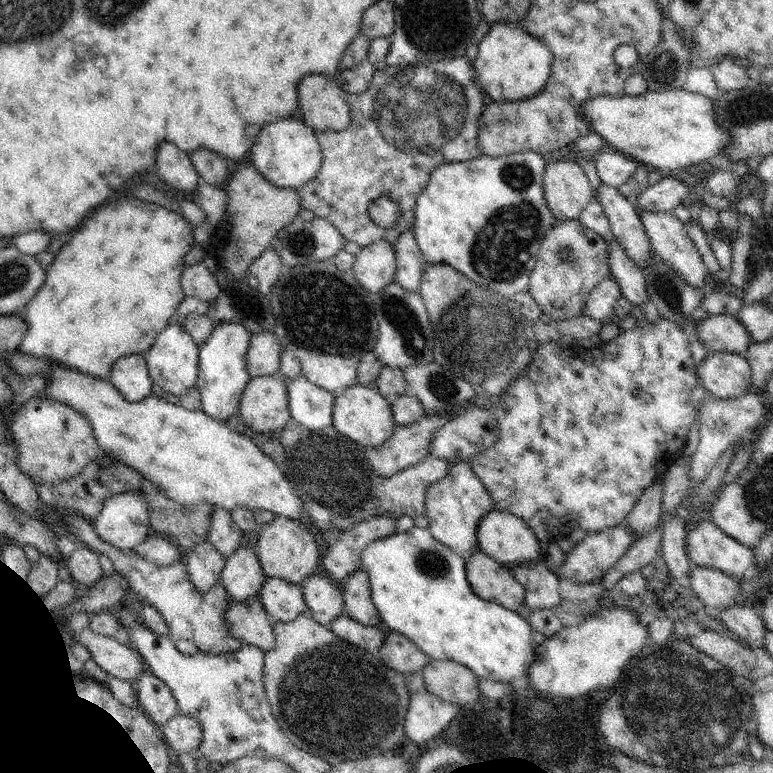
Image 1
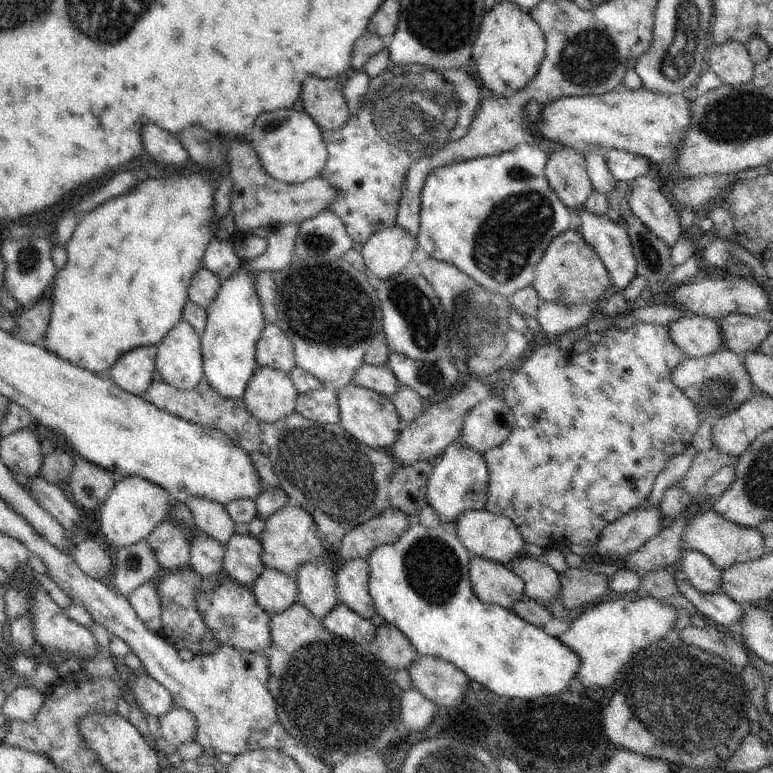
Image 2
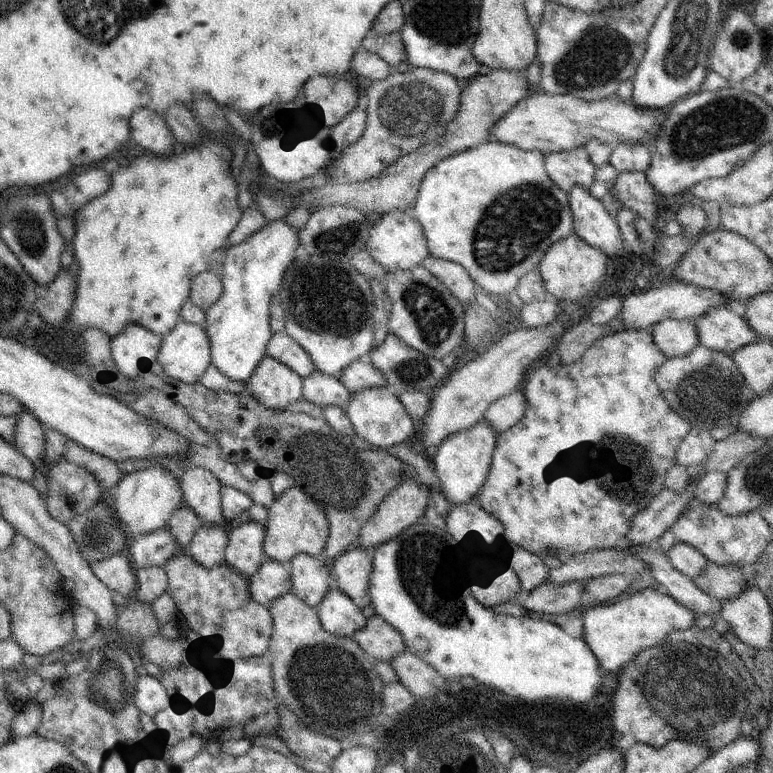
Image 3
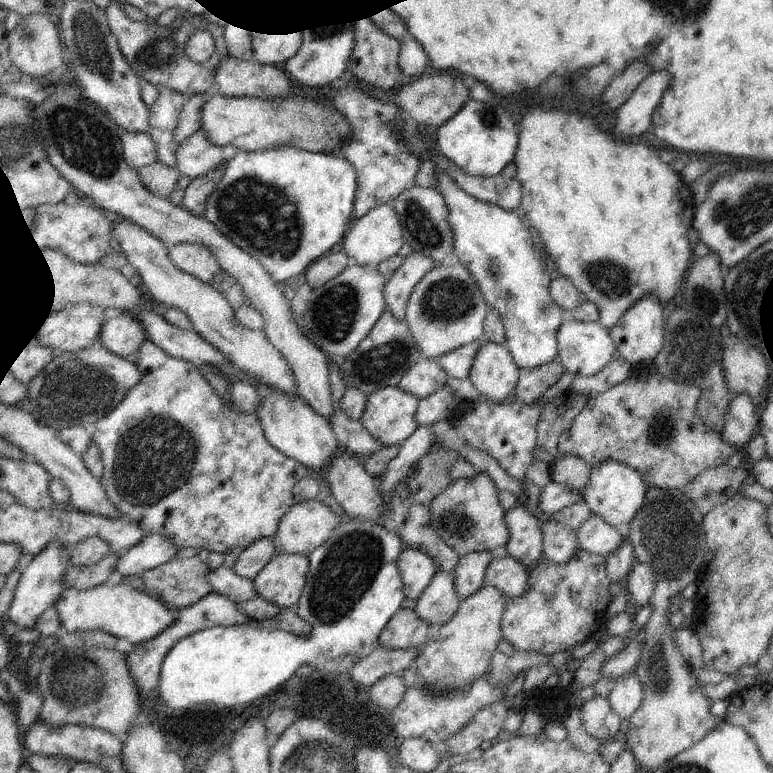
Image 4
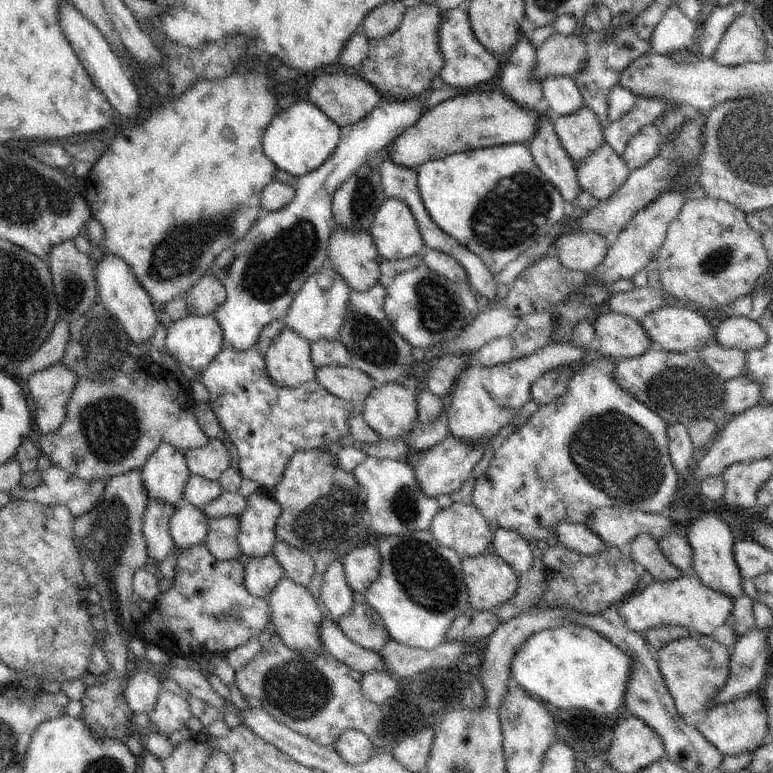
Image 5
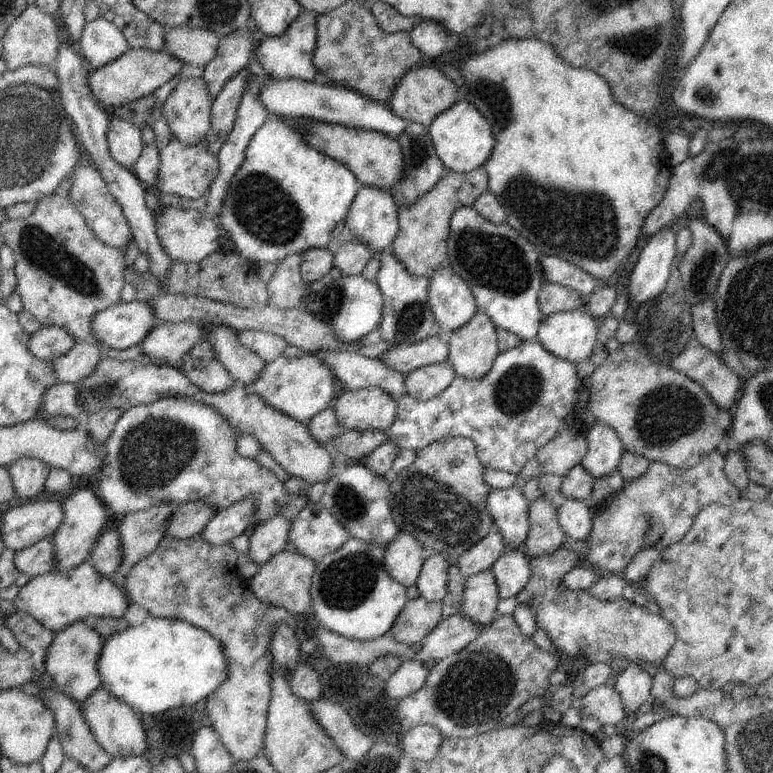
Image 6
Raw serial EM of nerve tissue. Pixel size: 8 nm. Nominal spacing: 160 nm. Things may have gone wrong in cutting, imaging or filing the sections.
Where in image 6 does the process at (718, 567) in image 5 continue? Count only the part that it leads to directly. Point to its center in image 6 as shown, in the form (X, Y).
(84, 517)

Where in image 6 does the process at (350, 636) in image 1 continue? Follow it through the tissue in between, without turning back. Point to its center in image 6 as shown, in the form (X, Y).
(432, 581)

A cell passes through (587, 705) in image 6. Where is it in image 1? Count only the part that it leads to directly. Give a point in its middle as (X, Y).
(184, 734)

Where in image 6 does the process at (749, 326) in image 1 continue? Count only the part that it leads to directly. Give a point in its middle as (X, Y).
(125, 325)

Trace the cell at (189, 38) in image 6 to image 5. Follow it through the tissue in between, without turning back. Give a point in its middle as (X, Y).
(563, 57)

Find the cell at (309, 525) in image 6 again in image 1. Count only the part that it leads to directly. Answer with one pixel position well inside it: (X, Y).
(507, 538)

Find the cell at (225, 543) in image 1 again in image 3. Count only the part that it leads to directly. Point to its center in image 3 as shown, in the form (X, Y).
(202, 491)

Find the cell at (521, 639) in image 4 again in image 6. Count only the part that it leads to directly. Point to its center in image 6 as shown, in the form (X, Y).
(584, 629)

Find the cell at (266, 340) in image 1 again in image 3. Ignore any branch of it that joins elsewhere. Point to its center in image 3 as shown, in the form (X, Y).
(282, 347)

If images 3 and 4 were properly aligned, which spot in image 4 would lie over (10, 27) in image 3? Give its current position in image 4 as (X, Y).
(762, 27)

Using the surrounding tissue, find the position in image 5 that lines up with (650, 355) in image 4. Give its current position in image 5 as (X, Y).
(122, 355)

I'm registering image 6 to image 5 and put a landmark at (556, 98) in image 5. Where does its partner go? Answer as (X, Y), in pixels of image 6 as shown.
(216, 98)

